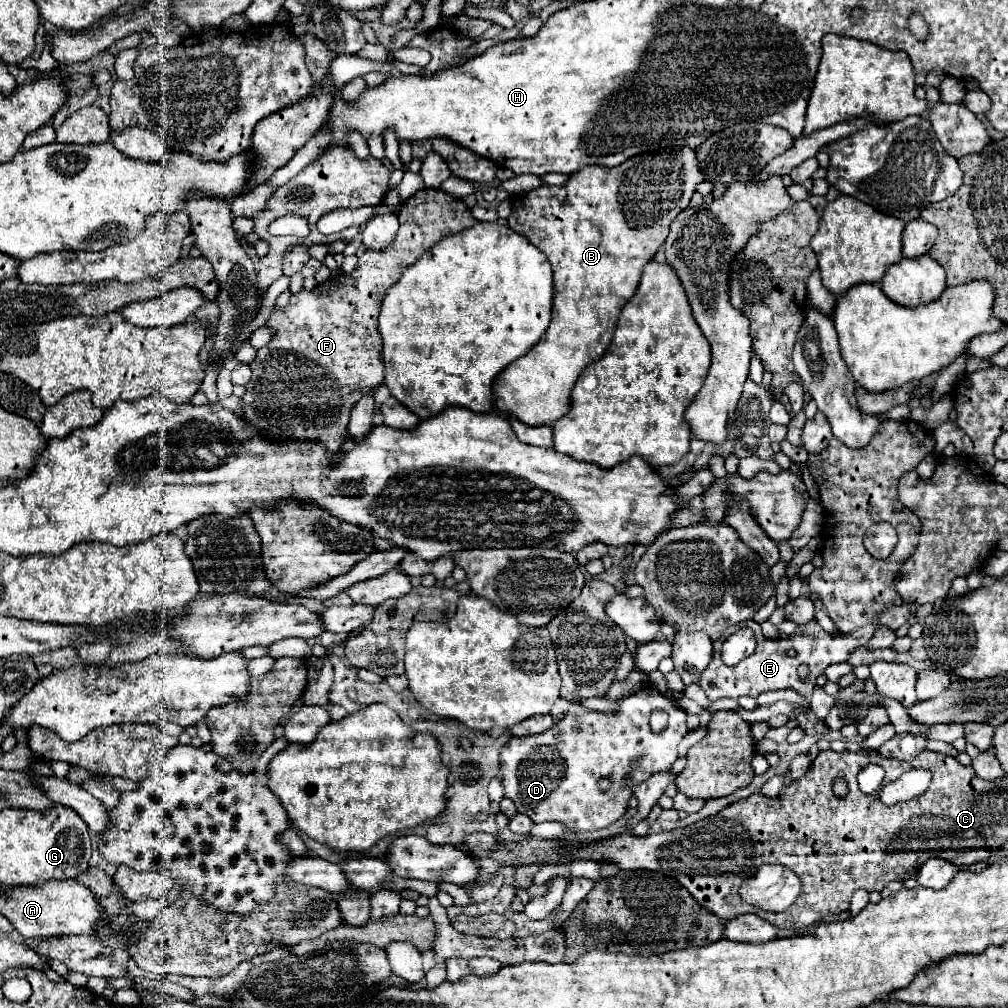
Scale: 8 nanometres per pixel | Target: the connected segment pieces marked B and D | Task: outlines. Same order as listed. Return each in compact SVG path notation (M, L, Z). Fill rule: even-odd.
M680 147L662 153L644 153L626 159L618 167L582 167L564 185L540 185L512 201L510 229L534 243L552 263L556 289L554 309L542 339L520 359L510 363L494 385L496 407L524 421L526 425L552 425L568 411L570 391L586 365L600 359L616 331L616 321L624 303L634 295L642 269L652 261L668 237L672 219L690 205L696 187L704 181L698 169L696 149Z
M652 687L640 689L640 691L624 697L618 703L616 715L604 715L600 711L584 709L582 703L570 703L568 713L560 721L556 721L550 729L546 729L544 733L526 735L526 737L512 737L502 747L502 751L500 751L500 779L504 785L504 797L512 799L516 809L520 813L526 813L534 823L562 821L574 833L604 829L604 827L612 825L614 821L618 821L628 807L628 799L632 795L632 785L626 785L624 777L630 773L630 763L632 763L634 779L646 781L650 775L654 775L658 771L668 771L672 767L672 763L678 759L676 747L686 733L688 733L686 713ZM654 709L664 709L666 713L670 713L670 725L662 733L650 731L648 717ZM606 775L612 777L614 785L610 787L610 791L602 793L598 789L598 779L606 777Z

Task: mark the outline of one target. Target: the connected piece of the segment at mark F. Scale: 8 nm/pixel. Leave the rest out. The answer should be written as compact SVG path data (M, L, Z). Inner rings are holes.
M422 189L422 191L418 191L416 195L412 195L412 197L402 205L402 209L398 211L398 219L400 219L398 237L396 237L396 241L394 241L386 251L366 251L366 253L358 259L358 267L356 267L356 271L354 271L352 275L342 273L342 275L330 277L324 285L318 285L318 287L314 287L312 291L304 291L304 289L302 289L300 293L296 293L296 295L290 297L288 305L286 305L282 311L276 309L276 311L272 313L268 325L274 327L274 329L278 329L278 333L276 333L276 337L272 339L270 345L258 349L256 359L250 363L250 367L252 367L252 381L246 385L246 395L242 397L242 403L244 403L244 405L242 405L242 407L244 407L244 419L246 419L248 423L256 425L256 429L258 429L260 435L270 437L270 439L278 439L278 443L288 443L288 439L290 439L290 441L296 439L296 443L298 443L298 441L300 441L300 443L302 443L302 441L322 443L322 445L326 447L326 451L330 451L330 455L338 455L340 449L342 449L342 445L344 445L344 441L346 441L346 435L348 435L348 421L350 421L350 411L352 411L352 407L362 399L362 395L374 395L376 389L384 383L382 341L380 341L380 335L378 335L378 313L380 313L380 305L382 305L382 299L384 299L388 287L392 287L392 285L402 277L404 269L408 269L410 265L414 265L414 263L416 263L430 247L434 247L442 237L452 235L452 233L460 233L460 231L464 231L464 229L468 229L468 227L472 227L472 225L476 223L476 219L472 219L472 215L470 215L470 209L468 209L460 199L444 193L442 189Z

